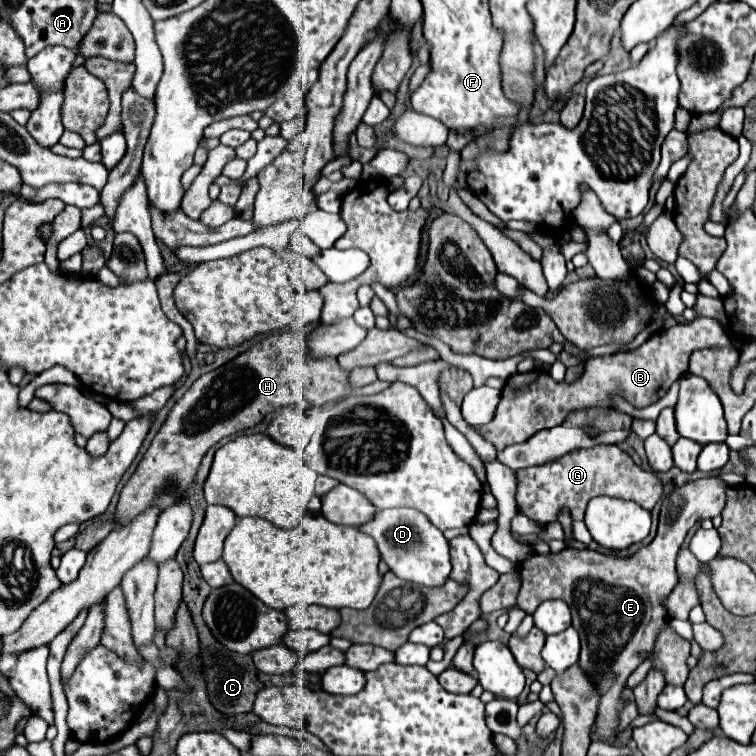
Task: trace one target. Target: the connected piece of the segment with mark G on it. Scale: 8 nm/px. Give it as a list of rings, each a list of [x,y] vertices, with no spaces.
[[[594,446],[588,450],[574,450],[554,462],[522,468],[516,474],[516,506],[518,512],[546,526],[558,520],[562,510],[568,510],[572,520],[584,520],[588,500],[594,496],[614,496],[640,504],[652,510],[662,496],[662,482],[654,472],[646,472],[632,462],[632,458],[618,446]]]

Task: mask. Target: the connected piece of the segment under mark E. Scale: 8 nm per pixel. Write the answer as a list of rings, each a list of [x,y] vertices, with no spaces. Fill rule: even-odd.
[[[716,476],[700,478],[694,482],[686,482],[680,488],[674,488],[668,496],[662,498],[660,512],[664,512],[664,516],[662,516],[662,524],[658,526],[656,538],[648,546],[640,548],[640,552],[636,552],[630,558],[614,558],[608,554],[592,552],[588,548],[584,550],[566,548],[564,552],[552,554],[552,556],[534,554],[526,562],[520,564],[518,570],[522,574],[522,588],[518,594],[518,608],[522,608],[526,614],[532,614],[544,600],[558,598],[558,600],[564,600],[572,610],[572,622],[574,622],[574,628],[580,632],[580,642],[582,642],[580,668],[590,676],[590,680],[600,688],[600,694],[602,694],[600,708],[598,708],[598,736],[600,738],[608,738],[610,742],[616,740],[618,712],[622,710],[620,692],[624,690],[626,678],[636,670],[636,666],[650,652],[658,630],[666,624],[666,610],[662,608],[662,600],[676,586],[676,554],[686,538],[686,532],[698,520],[714,518],[724,510],[726,490],[728,490],[728,484]]]

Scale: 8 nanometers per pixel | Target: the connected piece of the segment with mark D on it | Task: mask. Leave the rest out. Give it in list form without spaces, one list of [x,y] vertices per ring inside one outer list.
[[[414,508],[378,510],[370,522],[360,526],[360,530],[374,538],[380,558],[398,578],[430,588],[442,586],[448,580],[448,574],[452,570],[448,540],[444,538],[442,530],[438,530],[426,516],[422,516],[422,512],[416,512]]]

